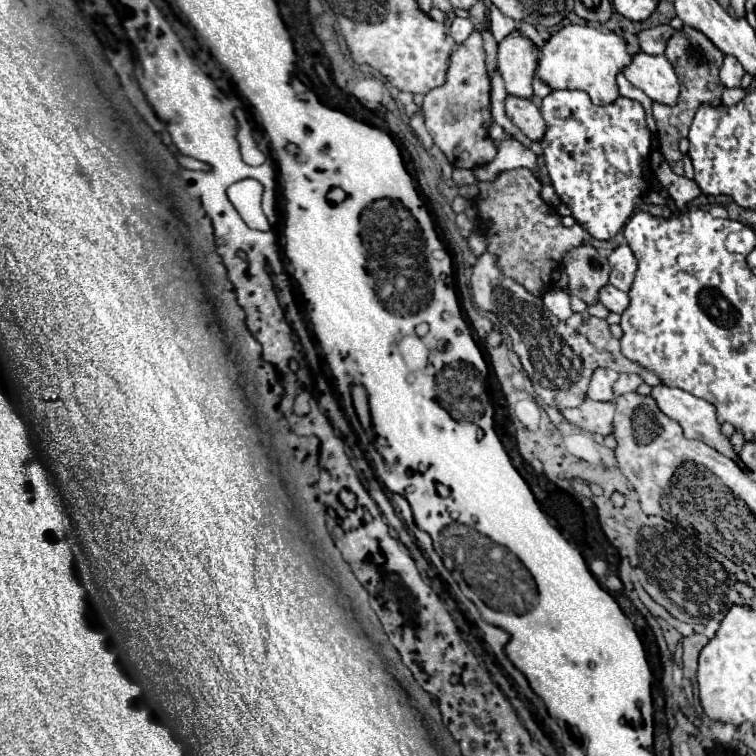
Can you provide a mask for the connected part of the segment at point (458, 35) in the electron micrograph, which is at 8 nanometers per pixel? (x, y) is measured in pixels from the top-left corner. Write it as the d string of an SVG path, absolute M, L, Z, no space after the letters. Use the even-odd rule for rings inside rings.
M456 18L450 26L450 36L456 40L456 44L460 46L462 42L466 42L466 38L476 30L476 26L468 20L468 18Z

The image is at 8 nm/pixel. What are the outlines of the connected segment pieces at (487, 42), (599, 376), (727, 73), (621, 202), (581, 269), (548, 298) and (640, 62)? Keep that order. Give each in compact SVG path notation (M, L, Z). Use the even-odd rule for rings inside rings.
M482 32L484 36L484 50L486 50L486 66L488 66L488 74L492 74L496 70L496 56L498 56L498 44L494 40L494 36L490 32Z
M598 368L592 374L592 382L590 382L590 390L588 390L588 398L592 400L600 400L600 402L614 402L614 382L618 380L618 372L610 370L610 368Z
M725 55L722 68L720 68L720 80L726 88L738 88L740 80L744 76L744 68L732 55Z
M554 90L542 100L542 116L548 132L540 146L544 148L544 162L552 186L592 238L608 240L634 214L636 200L644 186L646 190L650 188L654 178L644 106L630 98L596 106L586 92Z
M582 244L562 258L562 266L570 280L570 294L588 306L598 304L598 290L608 284L610 276L606 254L590 244Z
M550 288L544 296L544 306L554 314L558 316L560 320L566 320L572 316L572 310L570 310L570 294L566 294L562 288Z
M640 52L632 58L632 64L628 64L622 74L652 102L662 102L666 106L674 106L674 102L678 102L678 76L674 74L670 62L666 62L666 56L650 56Z

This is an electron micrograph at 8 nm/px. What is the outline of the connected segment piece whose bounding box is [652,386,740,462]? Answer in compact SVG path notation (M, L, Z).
M654 386L654 388L652 388L652 398L658 402L658 408L660 408L668 418L676 420L676 422L682 426L686 438L706 442L710 448L718 450L722 456L738 462L740 456L738 456L738 452L734 450L730 438L720 432L720 422L716 420L716 410L714 410L714 406L712 406L710 402L706 402L706 400L702 400L702 398L696 398L696 396L692 396L690 392L684 392L684 390L678 390L678 388L670 388L670 386Z

